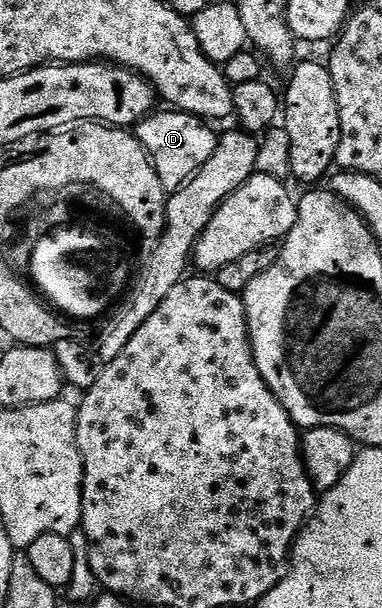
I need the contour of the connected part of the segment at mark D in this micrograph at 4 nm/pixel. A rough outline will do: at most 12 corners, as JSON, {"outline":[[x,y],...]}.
{"outline":[[153,111],[135,126],[162,187],[185,185],[214,155],[209,122]]}

